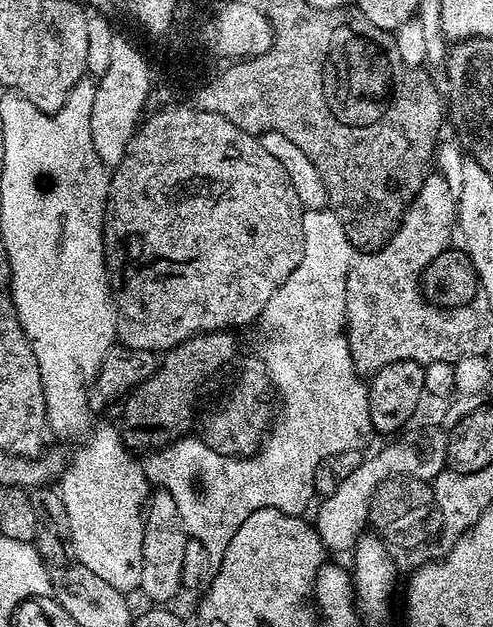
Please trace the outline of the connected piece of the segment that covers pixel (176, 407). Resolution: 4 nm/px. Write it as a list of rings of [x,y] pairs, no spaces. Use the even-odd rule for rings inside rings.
[[[230,330],[206,331],[189,337],[162,352],[154,373],[127,392],[123,403],[121,434],[127,450],[150,452],[162,448],[170,439],[183,435],[191,427],[191,398],[210,371],[223,367],[235,355],[235,339]]]

